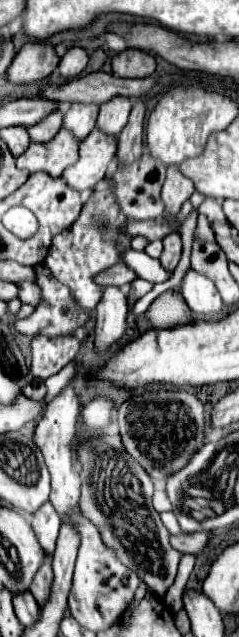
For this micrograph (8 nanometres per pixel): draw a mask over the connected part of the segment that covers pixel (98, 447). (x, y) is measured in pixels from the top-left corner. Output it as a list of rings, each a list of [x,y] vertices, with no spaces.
[[[102,435],[102,439],[94,439],[94,443],[80,445],[78,461],[82,465],[80,503],[84,517],[96,525],[104,545],[116,553],[122,565],[136,571],[156,595],[164,595],[174,583],[182,553],[170,545],[170,533],[152,507],[152,479],[124,451],[118,435]]]

